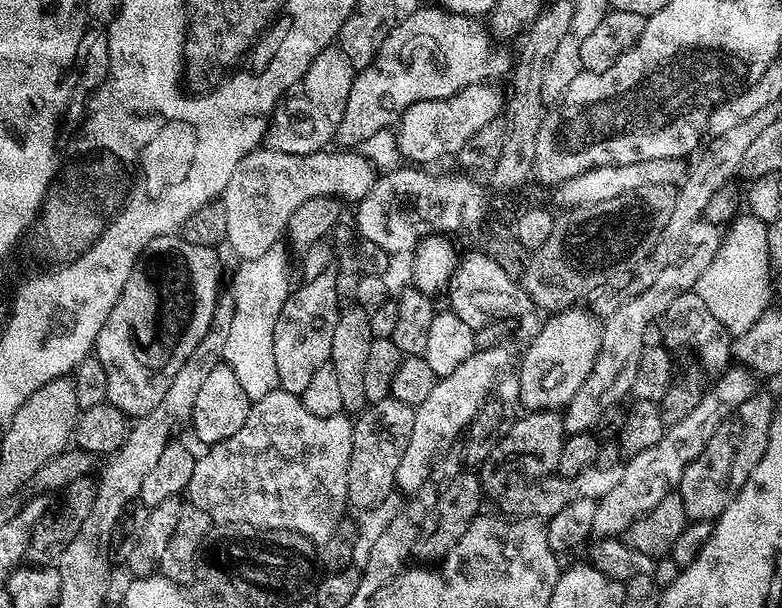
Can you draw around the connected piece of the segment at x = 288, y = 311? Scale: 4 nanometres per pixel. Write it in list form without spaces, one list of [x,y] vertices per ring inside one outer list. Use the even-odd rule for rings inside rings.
[[[329,270],[318,274],[318,278],[301,283],[296,288],[300,296],[295,296],[293,291],[288,295],[288,300],[285,305],[282,306],[281,312],[284,316],[288,316],[288,320],[281,320],[278,318],[277,322],[280,323],[280,328],[275,326],[274,328],[274,362],[280,360],[280,369],[277,370],[277,385],[283,388],[288,384],[285,392],[289,388],[296,388],[294,391],[295,396],[301,396],[306,390],[304,384],[310,383],[308,376],[314,375],[314,370],[318,370],[318,366],[329,363],[332,358],[332,343],[334,342],[334,326],[338,326],[338,318],[342,311],[341,301],[338,300],[335,304],[332,304],[332,277],[336,274],[335,271]]]

